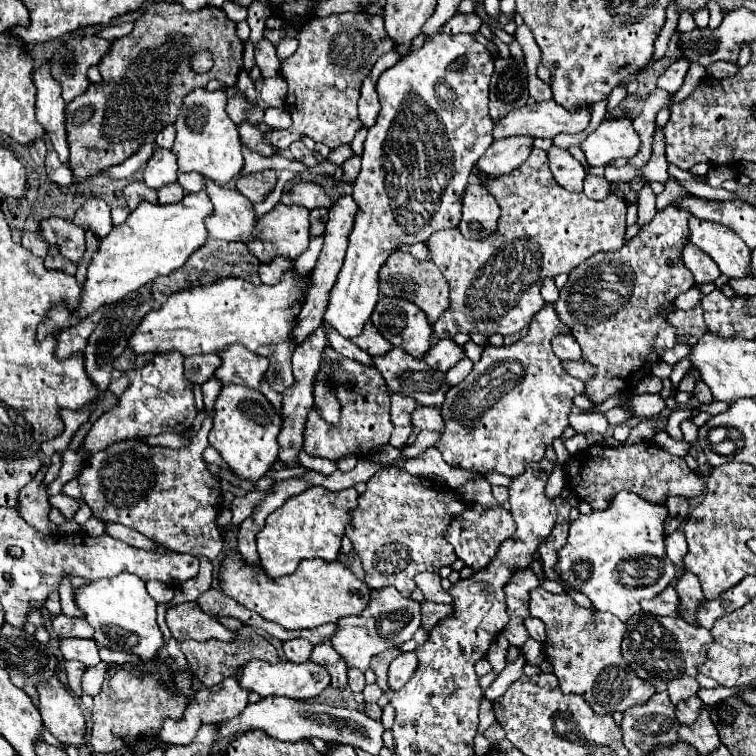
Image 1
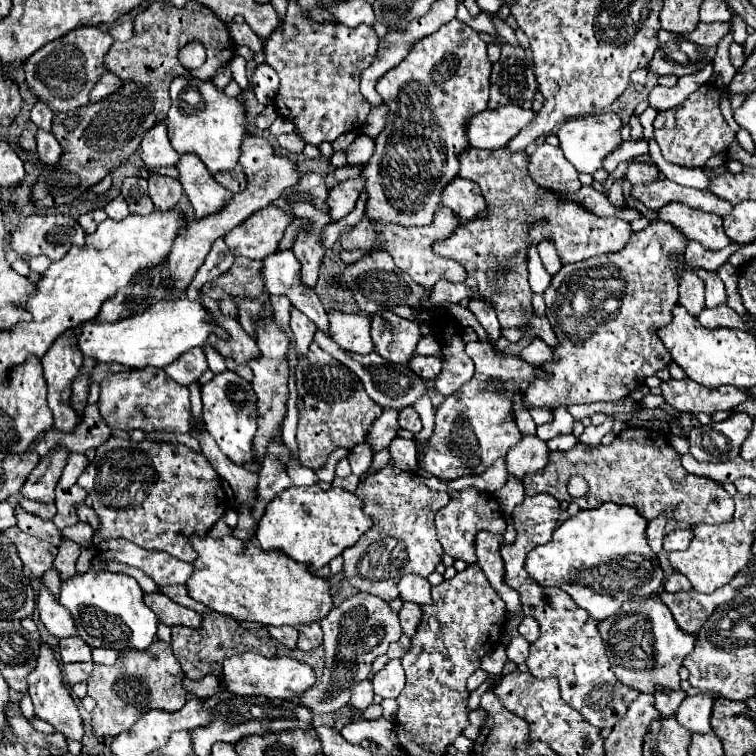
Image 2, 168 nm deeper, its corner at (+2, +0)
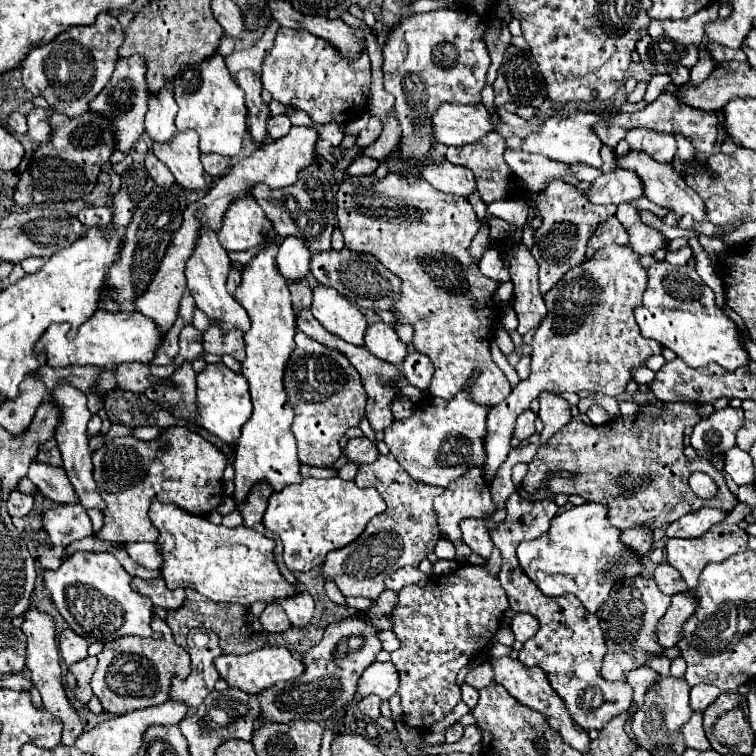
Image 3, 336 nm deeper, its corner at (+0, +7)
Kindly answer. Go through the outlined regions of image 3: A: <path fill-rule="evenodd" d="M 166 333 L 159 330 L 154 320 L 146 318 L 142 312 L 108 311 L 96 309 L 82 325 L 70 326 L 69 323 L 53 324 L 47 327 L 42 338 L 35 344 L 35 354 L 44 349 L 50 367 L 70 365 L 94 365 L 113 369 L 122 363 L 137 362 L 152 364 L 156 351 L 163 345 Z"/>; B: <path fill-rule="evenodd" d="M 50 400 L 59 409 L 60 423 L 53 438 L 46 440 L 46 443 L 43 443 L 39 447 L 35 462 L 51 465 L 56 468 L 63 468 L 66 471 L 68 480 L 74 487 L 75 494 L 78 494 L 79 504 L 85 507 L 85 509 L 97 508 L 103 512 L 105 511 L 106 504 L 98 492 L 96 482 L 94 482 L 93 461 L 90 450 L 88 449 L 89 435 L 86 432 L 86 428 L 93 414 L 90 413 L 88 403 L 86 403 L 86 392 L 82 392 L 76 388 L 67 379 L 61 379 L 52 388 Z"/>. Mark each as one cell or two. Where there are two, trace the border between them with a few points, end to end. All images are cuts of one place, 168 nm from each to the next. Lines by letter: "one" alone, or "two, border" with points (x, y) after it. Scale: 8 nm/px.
A: one
B: two, border (53, 437), (61, 455), (63, 467)

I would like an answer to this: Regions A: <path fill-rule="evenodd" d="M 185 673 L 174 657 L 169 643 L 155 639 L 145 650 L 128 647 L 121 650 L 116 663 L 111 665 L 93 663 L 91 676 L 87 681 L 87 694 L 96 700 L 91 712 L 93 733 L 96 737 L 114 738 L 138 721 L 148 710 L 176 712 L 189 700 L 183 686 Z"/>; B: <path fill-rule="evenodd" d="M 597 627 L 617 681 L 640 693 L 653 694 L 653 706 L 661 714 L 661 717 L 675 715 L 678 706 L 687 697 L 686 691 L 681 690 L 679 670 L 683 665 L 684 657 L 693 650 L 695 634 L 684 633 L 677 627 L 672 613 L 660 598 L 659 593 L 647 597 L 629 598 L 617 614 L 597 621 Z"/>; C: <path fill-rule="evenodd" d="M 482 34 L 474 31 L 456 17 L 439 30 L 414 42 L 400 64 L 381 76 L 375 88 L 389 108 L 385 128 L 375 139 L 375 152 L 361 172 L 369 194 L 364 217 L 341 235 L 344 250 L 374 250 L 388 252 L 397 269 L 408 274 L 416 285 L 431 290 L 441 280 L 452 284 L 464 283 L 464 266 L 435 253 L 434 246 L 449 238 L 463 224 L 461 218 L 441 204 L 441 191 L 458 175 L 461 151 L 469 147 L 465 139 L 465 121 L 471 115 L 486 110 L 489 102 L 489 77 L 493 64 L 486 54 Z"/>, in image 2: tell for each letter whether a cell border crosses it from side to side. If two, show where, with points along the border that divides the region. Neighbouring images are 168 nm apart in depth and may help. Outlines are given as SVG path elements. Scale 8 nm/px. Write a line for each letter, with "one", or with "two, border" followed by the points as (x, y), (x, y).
A: one
B: two, border (680, 689), (657, 685), (653, 689), (653, 693)
C: two, border (440, 202), (432, 214), (431, 221), (418, 226), (389, 222), (377, 230), (364, 214)

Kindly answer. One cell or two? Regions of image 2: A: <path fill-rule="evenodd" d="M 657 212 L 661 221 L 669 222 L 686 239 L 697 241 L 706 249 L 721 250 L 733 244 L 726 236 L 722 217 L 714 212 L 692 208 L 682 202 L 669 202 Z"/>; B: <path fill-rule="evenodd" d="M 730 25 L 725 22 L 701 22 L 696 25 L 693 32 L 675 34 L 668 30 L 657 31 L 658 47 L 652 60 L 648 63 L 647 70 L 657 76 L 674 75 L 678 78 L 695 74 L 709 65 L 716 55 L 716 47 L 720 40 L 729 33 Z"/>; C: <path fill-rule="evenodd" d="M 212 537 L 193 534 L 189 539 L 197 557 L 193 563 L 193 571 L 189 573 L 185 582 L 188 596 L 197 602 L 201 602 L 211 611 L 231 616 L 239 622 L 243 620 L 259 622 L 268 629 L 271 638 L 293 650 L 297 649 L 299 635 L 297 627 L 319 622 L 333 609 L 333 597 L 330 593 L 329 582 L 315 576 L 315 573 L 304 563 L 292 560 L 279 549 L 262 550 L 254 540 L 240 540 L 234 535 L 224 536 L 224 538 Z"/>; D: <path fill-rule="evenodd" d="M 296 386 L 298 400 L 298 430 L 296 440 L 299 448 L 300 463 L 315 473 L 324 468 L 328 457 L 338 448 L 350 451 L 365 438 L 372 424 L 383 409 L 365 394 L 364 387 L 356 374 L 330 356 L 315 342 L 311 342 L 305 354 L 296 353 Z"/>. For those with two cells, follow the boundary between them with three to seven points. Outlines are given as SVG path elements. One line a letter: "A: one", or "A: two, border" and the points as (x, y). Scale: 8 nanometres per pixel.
A: one
B: one
C: two, border (264, 626), (286, 624), (296, 627)
D: one

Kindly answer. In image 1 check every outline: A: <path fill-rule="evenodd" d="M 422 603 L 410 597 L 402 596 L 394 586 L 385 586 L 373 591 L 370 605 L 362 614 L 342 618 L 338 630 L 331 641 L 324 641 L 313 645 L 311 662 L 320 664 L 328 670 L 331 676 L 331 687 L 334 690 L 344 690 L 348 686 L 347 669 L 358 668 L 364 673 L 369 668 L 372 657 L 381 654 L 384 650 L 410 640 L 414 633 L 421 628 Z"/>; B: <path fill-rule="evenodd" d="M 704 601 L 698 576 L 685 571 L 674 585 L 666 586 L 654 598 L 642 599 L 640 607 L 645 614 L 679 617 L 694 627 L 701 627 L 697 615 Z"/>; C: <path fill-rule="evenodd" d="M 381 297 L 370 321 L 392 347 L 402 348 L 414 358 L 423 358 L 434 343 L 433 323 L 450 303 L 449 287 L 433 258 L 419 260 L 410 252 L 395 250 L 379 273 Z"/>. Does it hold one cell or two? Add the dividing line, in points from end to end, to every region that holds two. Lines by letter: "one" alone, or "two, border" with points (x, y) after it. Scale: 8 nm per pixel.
A: two, border (331, 641), (331, 645), (343, 657), (348, 667)
B: two, border (674, 585), (678, 599), (677, 614), (679, 616)
C: two, border (381, 295), (401, 296), (410, 299), (432, 323)

